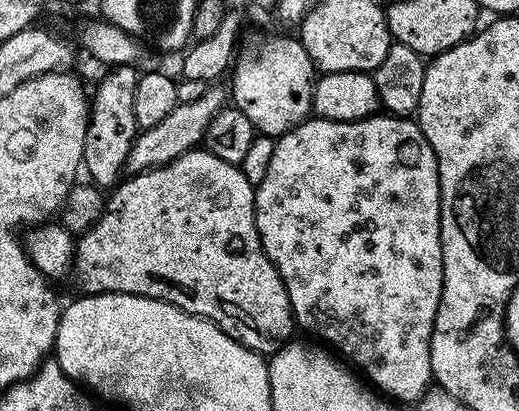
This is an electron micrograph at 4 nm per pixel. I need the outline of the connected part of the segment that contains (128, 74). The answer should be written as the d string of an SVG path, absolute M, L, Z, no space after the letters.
M136 65L114 66L101 78L97 95L91 98L89 127L85 133L84 169L94 183L102 188L116 187L122 181L127 156L137 139L139 127L135 120L135 84L139 77Z

